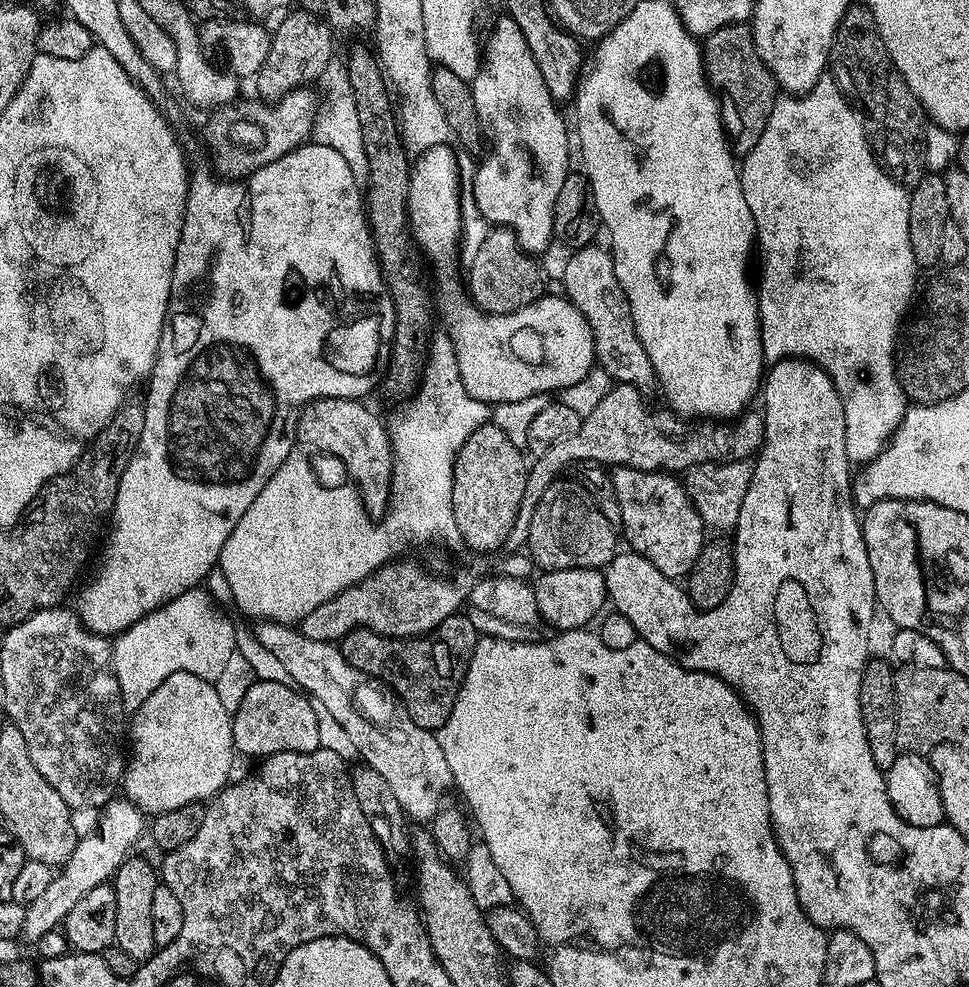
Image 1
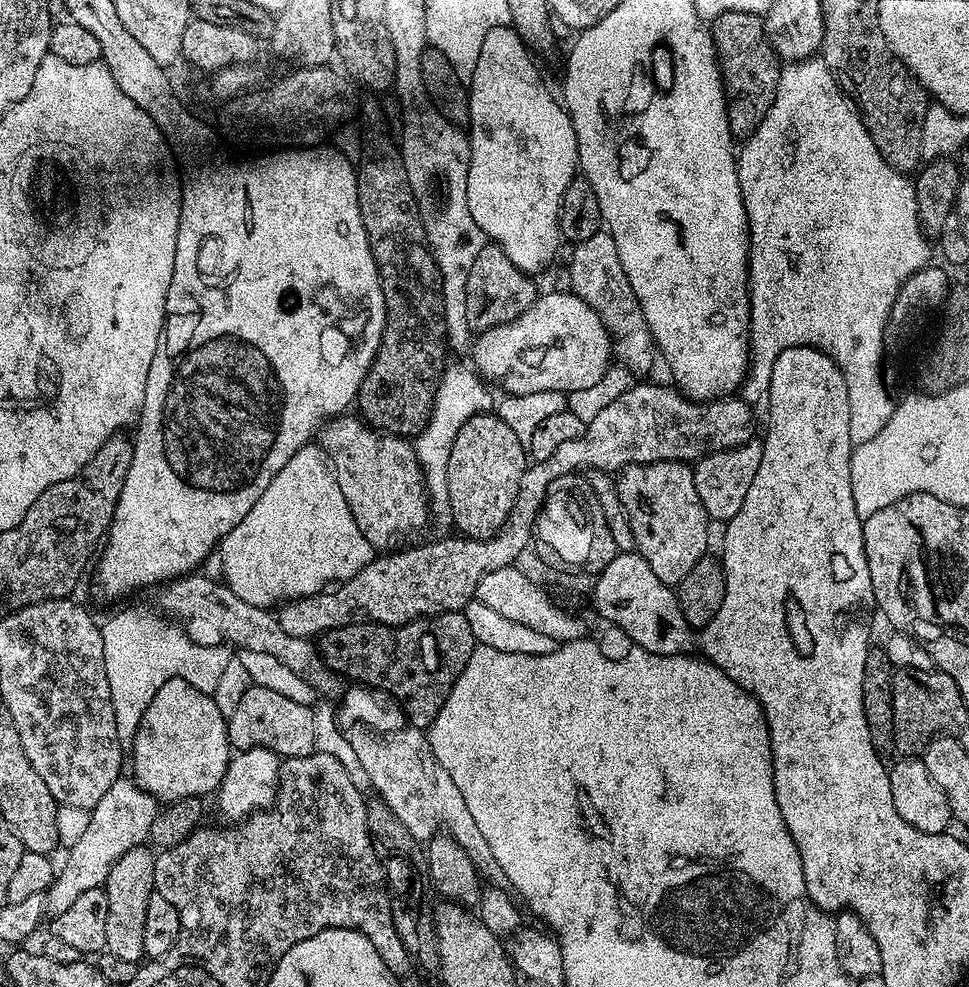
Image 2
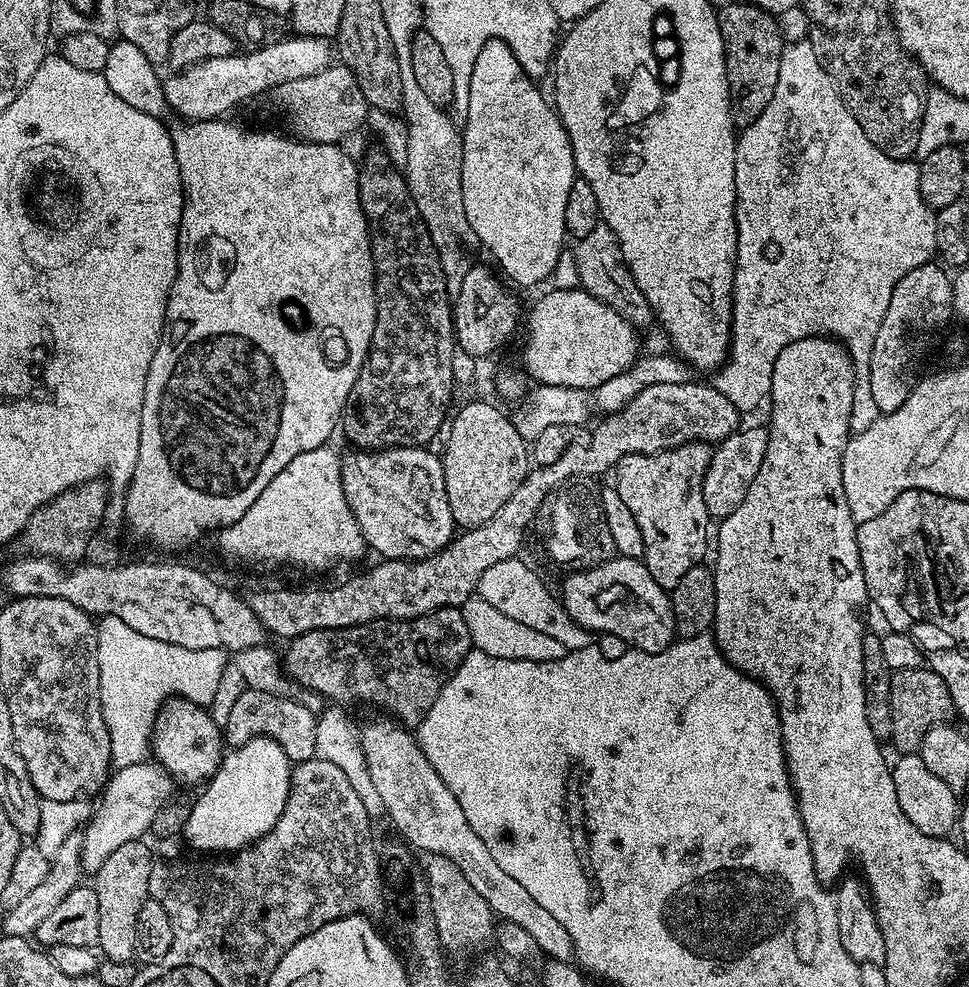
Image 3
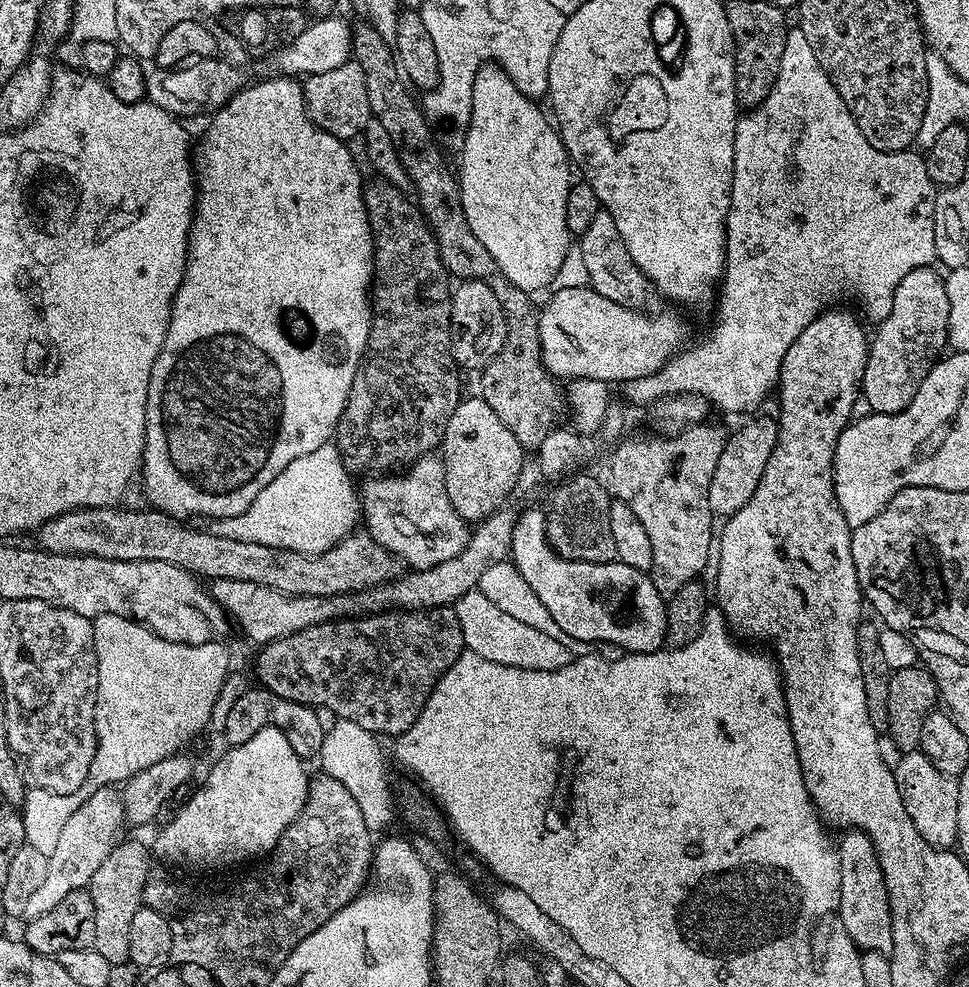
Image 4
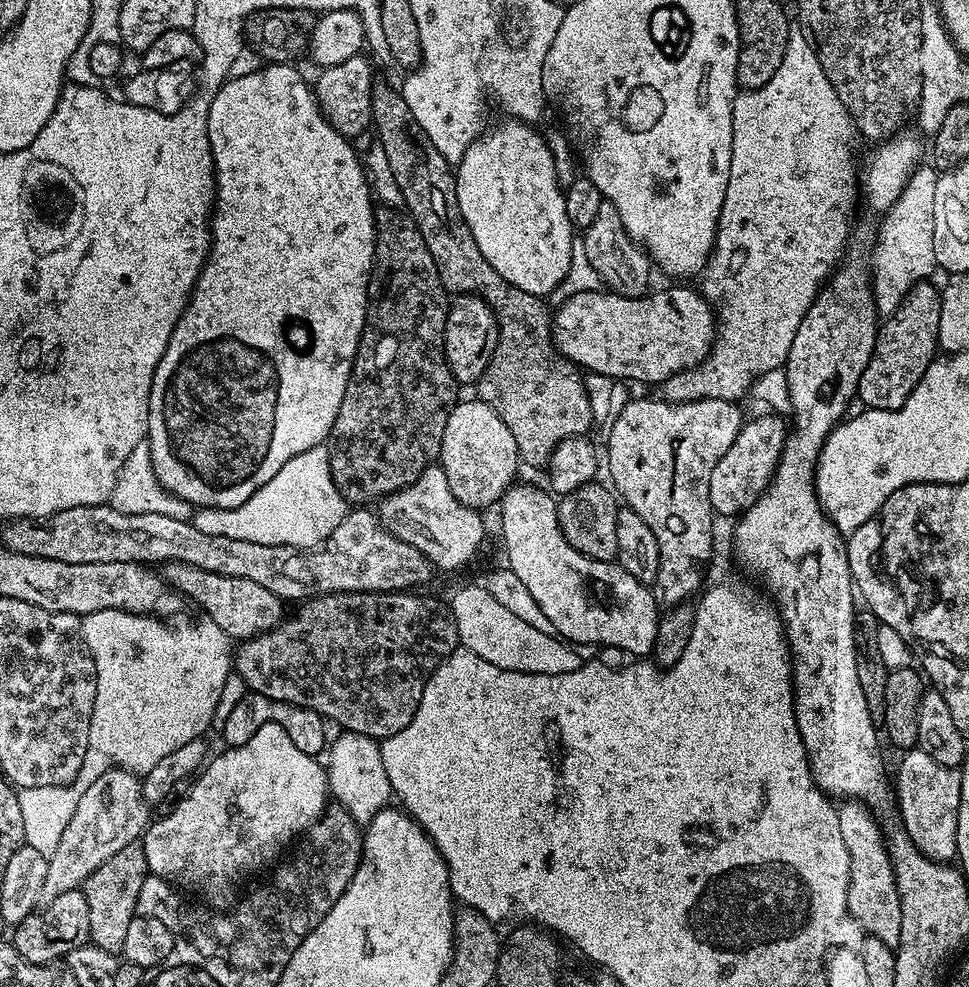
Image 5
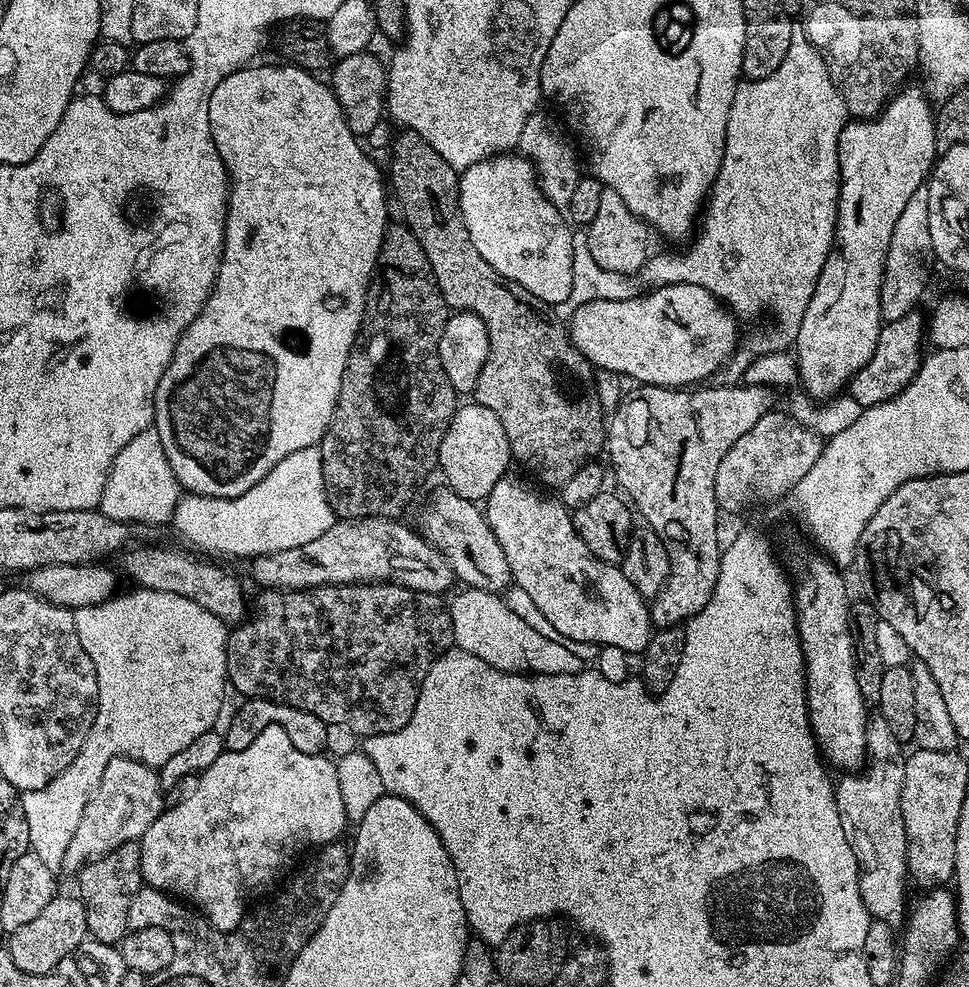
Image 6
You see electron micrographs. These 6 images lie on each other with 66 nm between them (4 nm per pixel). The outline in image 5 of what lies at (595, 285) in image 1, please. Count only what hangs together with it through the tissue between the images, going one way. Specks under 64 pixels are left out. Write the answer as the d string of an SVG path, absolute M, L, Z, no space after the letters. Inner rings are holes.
M609 200L598 206L598 214L594 222L583 229L582 239L586 246L586 258L590 258L590 266L594 266L601 285L607 291L616 292L619 296L642 296L649 291L648 279L654 273L654 265L647 252L632 241L630 234L626 234L626 226L622 226L622 218Z

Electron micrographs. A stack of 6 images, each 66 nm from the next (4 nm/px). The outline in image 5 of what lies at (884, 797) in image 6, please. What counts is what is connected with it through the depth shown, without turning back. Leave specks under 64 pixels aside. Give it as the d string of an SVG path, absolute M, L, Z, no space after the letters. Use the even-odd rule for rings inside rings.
M848 800L839 805L838 827L842 830L842 842L846 842L846 854L850 854L850 890L846 894L848 913L867 935L895 949L902 934L902 904L898 898L886 832L883 827L880 829L879 822L868 805L858 800Z

